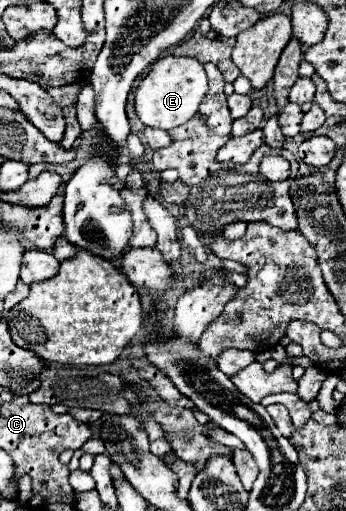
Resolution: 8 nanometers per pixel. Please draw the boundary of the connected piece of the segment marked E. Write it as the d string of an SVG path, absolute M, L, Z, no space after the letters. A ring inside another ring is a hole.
M170 54L160 58L152 66L152 70L144 76L144 80L138 84L136 114L150 128L172 130L180 124L186 124L196 114L206 92L208 92L208 78L206 78L204 66L196 58Z

